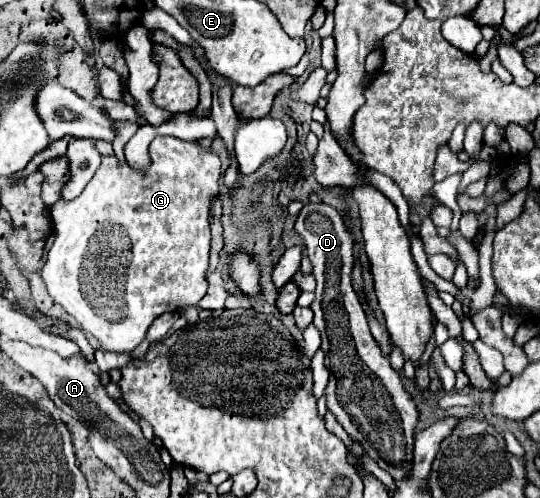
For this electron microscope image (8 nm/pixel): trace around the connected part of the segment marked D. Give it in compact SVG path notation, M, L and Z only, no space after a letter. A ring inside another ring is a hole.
M305 202L297 222L295 230L301 234L309 260L313 264L313 276L317 278L317 288L315 288L315 300L311 304L311 310L315 312L313 324L319 328L321 338L323 338L323 352L325 352L325 366L329 368L329 386L325 390L327 394L327 406L335 414L335 418L341 422L345 432L357 440L367 456L379 464L385 472L393 476L393 480L403 480L409 476L411 466L413 466L413 436L415 436L415 426L419 420L417 406L411 398L411 394L403 388L403 382L399 374L391 368L389 358L383 356L381 348L375 344L375 338L369 330L369 318L367 312L363 310L363 304L359 300L359 294L353 290L353 246L355 240L351 232L347 230L341 214L327 204L317 204L317 202Z

